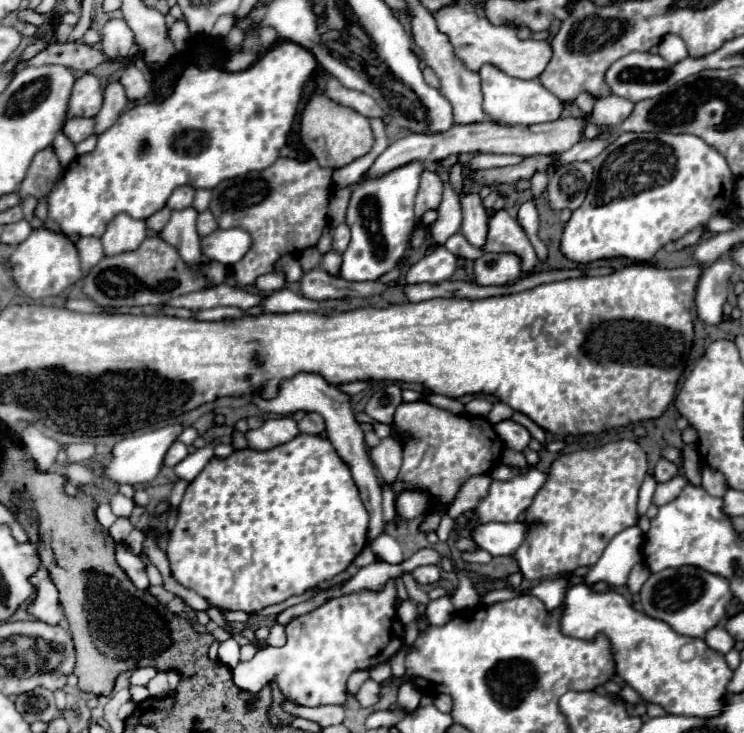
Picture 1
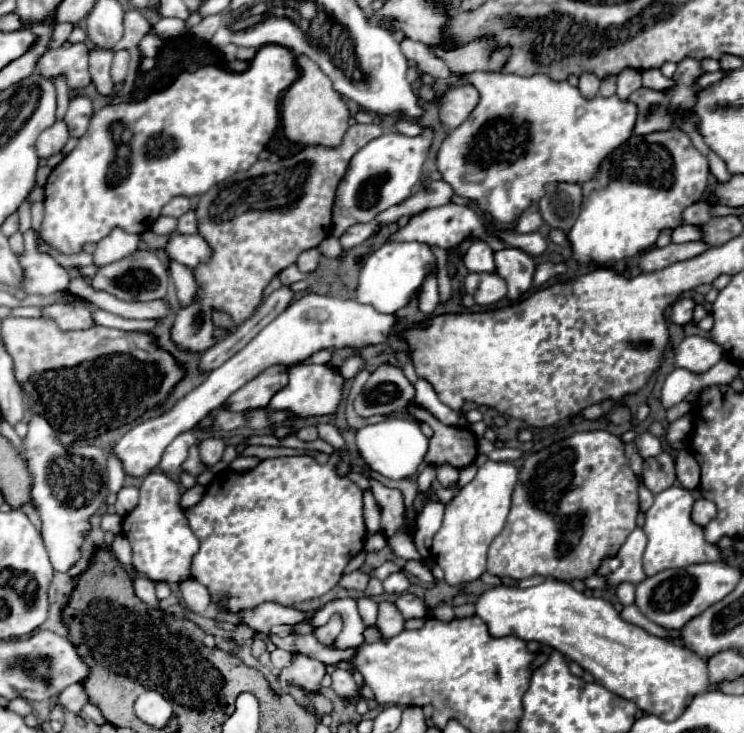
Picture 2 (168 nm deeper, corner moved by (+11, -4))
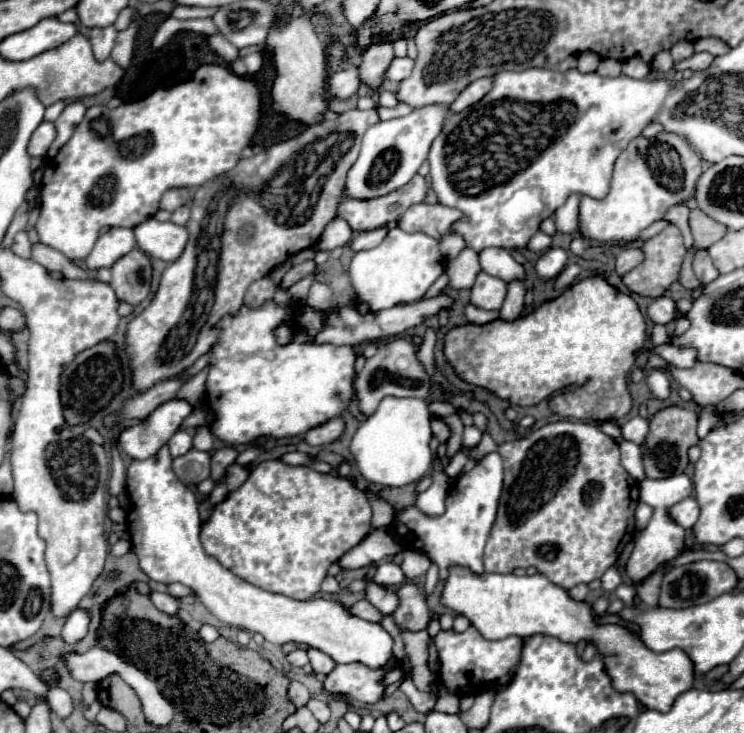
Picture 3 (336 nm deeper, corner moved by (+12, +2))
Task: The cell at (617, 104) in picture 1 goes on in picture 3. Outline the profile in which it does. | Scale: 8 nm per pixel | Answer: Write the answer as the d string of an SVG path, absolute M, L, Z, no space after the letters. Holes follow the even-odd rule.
M602 59L596 73L602 75L602 77L618 77L622 73L622 63L616 61L616 59Z

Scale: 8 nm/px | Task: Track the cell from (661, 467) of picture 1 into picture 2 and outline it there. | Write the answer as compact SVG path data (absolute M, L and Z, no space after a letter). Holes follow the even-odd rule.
M661 453L657 457L643 461L643 481L651 493L663 491L665 487L675 485L675 461L669 453Z

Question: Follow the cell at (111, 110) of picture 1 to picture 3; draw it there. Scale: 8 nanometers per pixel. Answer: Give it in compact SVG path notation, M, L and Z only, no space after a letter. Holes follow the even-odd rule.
M114 25L108 27L94 27L90 33L90 41L92 41L92 49L98 61L104 61L110 57L110 51L114 47L116 41L116 29Z

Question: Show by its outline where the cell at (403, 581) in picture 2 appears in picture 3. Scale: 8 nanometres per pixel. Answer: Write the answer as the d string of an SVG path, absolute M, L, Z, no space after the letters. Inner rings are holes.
M384 561L376 567L376 573L372 579L384 587L398 587L404 583L404 573L402 573L400 565L396 565L392 561Z

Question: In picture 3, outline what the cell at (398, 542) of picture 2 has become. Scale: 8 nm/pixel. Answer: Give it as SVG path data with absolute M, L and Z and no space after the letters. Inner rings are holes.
M374 529L360 541L360 545L352 547L344 557L340 557L338 565L342 569L360 569L360 567L370 567L374 563L380 563L392 555L402 551L402 547L394 541L390 529Z

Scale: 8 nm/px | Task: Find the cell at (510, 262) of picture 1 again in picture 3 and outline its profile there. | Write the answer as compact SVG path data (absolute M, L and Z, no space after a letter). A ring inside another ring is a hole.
M480 273L472 287L470 303L480 309L498 311L504 303L504 297L506 297L506 283L488 273Z

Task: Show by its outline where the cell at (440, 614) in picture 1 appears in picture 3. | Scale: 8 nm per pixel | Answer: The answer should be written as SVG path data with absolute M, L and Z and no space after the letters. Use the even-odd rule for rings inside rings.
M366 577L366 599L380 609L382 613L392 613L398 607L398 597L396 597L396 589L388 589L382 585L376 585L370 577Z

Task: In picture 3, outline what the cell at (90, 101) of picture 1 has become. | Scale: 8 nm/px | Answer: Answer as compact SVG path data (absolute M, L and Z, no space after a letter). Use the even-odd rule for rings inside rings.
M74 101L74 103L66 105L62 115L54 121L54 125L56 125L56 139L54 139L54 143L52 143L50 151L48 151L48 159L52 159L60 151L60 147L72 137L76 125L84 119L84 115L86 115L86 107L80 101Z

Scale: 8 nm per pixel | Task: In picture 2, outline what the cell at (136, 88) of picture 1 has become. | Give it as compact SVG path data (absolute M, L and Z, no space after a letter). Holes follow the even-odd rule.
M115 51L113 57L113 65L111 65L111 77L113 83L123 83L127 77L127 69L129 69L129 53L127 51Z

